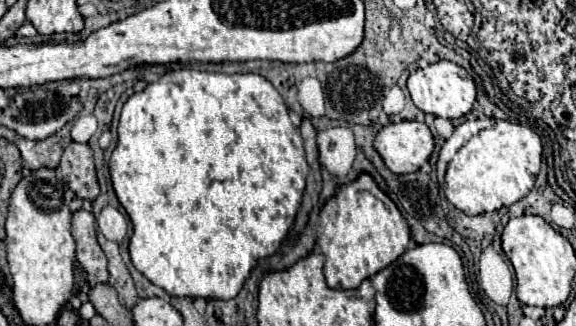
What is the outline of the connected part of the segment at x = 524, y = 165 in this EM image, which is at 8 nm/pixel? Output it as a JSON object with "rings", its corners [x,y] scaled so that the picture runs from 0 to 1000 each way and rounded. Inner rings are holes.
{"rings":[[[858,359],[813,365],[788,396],[764,457],[760,561],[774,610],[809,660],[851,653],[875,629],[885,635],[924,586],[938,494],[941,439],[920,390]]]}

